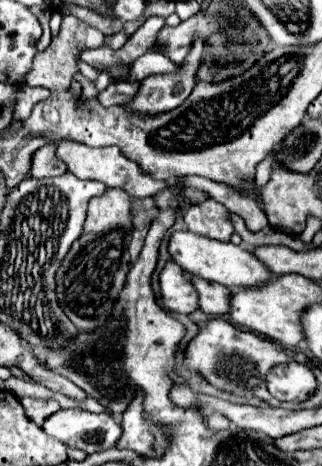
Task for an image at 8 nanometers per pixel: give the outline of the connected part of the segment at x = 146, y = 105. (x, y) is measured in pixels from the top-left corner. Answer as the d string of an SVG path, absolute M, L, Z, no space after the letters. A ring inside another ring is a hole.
M196 40L192 52L176 74L154 74L140 82L136 96L122 104L124 108L140 114L164 114L178 108L196 86L196 72L202 64L202 40Z

